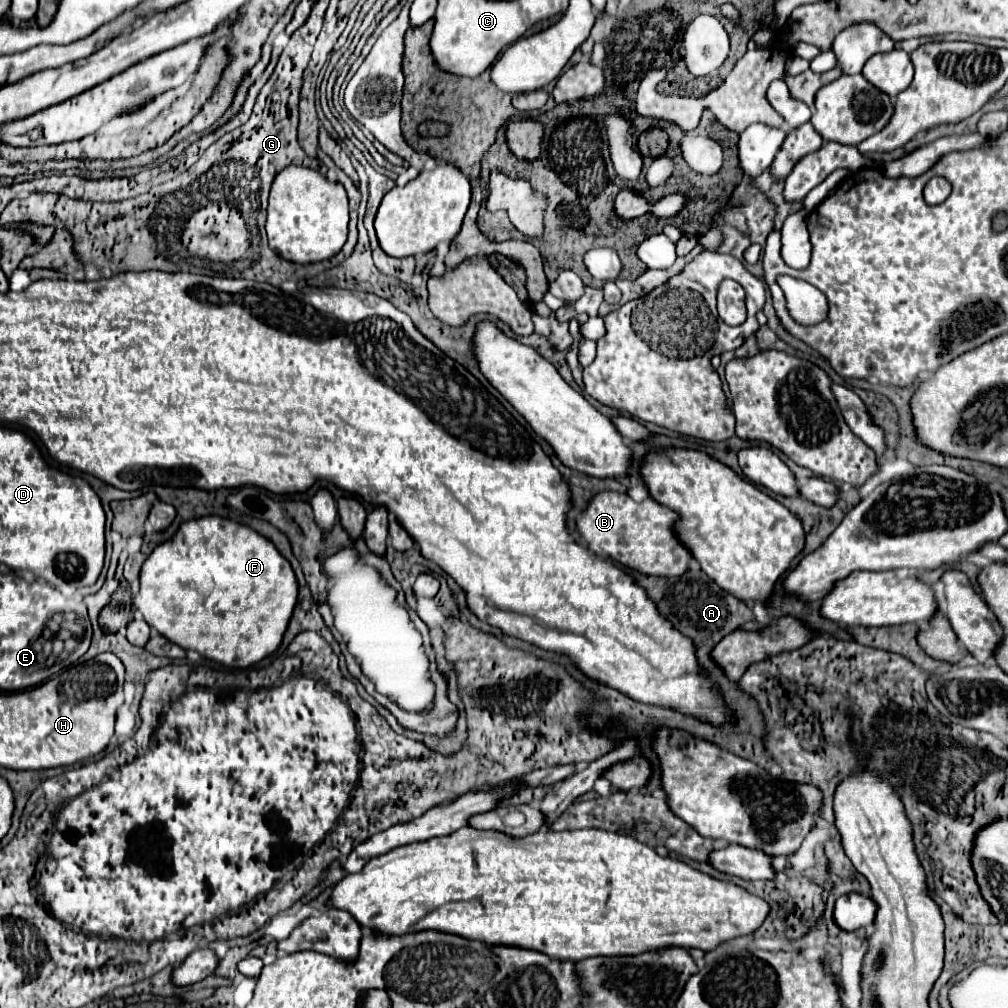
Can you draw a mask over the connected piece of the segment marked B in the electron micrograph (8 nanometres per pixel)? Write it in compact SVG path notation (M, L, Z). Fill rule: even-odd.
M604 491L598 493L590 501L588 509L578 517L578 531L590 545L598 545L602 553L610 555L630 569L646 575L678 577L688 571L694 557L692 551L688 551L688 547L678 539L674 531L676 521L680 521L680 515L656 503L654 499L644 499L642 503L636 503L624 493Z

